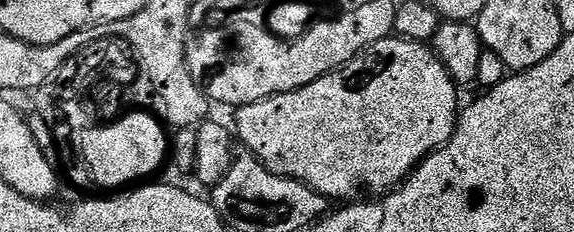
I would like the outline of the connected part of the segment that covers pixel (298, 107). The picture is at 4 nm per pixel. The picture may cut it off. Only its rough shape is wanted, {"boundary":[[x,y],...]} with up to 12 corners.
{"boundary":[[388,38],[238,105],[238,143],[331,202],[395,191],[460,89]]}

